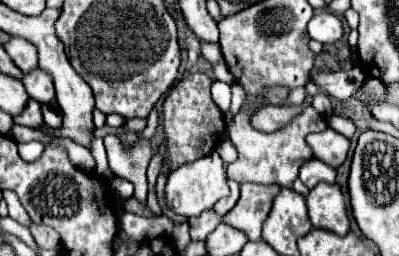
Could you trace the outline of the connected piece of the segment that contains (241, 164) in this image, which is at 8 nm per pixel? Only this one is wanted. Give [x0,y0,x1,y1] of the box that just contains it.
[227,87,327,187]

